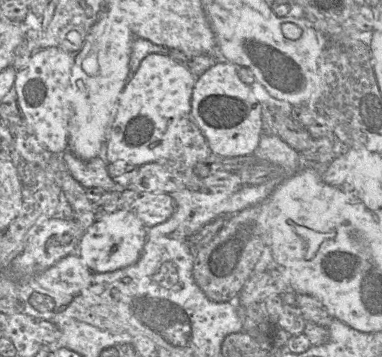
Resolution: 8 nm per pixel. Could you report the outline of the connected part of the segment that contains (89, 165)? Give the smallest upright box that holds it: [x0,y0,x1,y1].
[63,150,125,192]

